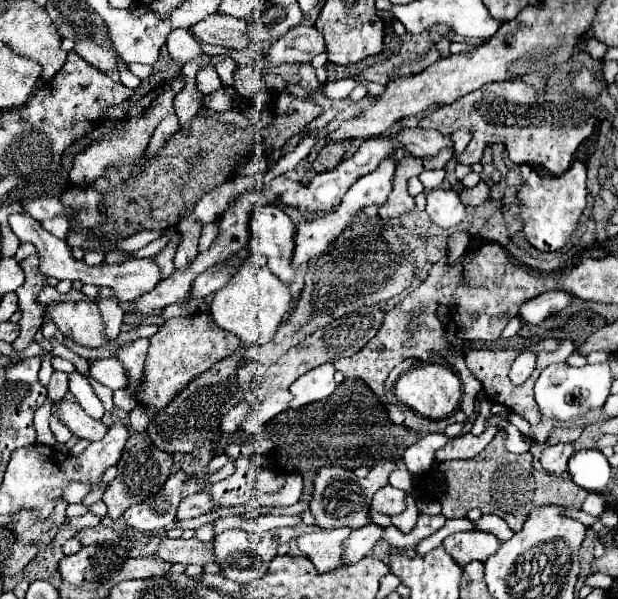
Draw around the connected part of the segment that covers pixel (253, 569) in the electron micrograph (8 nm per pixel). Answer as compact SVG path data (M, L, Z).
M291 527L271 529L267 533L251 533L251 531L241 531L241 529L223 531L221 535L215 537L215 557L217 557L217 563L221 565L221 573L227 579L237 581L237 583L249 583L267 573L267 563L273 559L273 551L275 551L275 543L271 539L291 541L293 537L295 537L295 531Z

